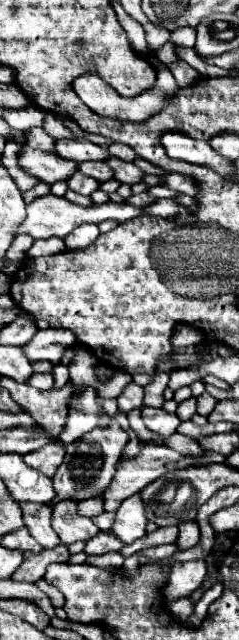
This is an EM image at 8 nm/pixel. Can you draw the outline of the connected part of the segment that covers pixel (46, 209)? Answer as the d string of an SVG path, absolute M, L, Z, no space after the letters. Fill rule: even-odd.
M47 194L47 196L41 196L41 198L35 198L29 206L27 206L27 218L23 220L23 226L19 226L19 232L21 234L29 234L33 238L51 238L51 236L57 236L57 238L65 238L73 228L81 226L81 224L101 224L103 220L115 220L115 222L125 222L125 220L131 220L131 218L137 218L141 216L141 208L133 208L129 204L115 204L115 202L105 202L101 206L79 206L79 204L73 204L61 196L53 196L53 194Z

